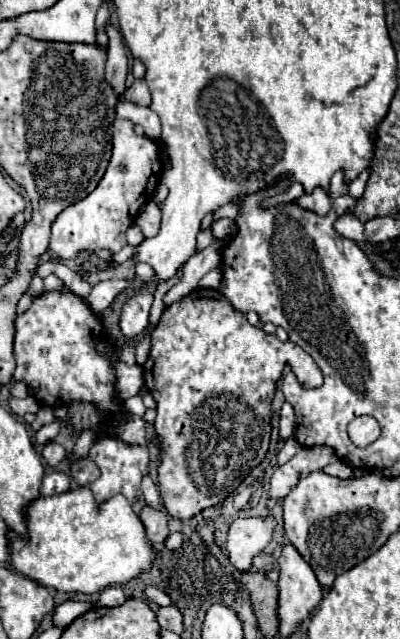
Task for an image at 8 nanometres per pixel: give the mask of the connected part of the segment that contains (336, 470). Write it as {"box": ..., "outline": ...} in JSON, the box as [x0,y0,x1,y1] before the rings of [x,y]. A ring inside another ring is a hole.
{"box":[323,461,353,479],"outline":[[[335,461],[335,465],[327,465],[327,469],[323,469],[327,475],[333,475],[333,477],[343,477],[343,479],[347,479],[347,477],[353,477],[351,475],[351,469],[349,467],[345,467],[341,461]]]}

